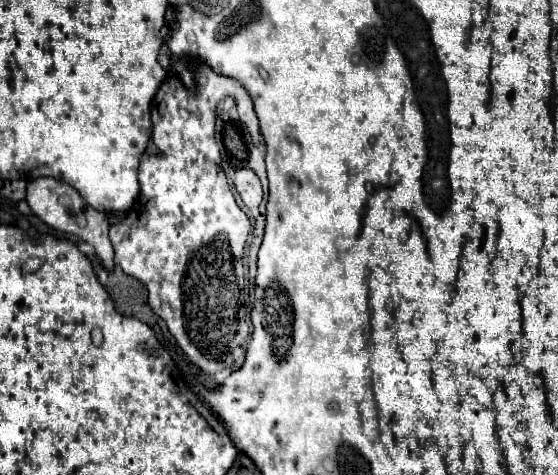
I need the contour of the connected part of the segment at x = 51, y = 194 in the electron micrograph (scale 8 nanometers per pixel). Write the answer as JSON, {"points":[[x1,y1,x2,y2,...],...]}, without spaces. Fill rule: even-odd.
{"points":[[34,178,28,182,26,192,28,192,26,202,36,216,40,216,48,226,52,226,60,232,74,234,74,236,82,238,84,242,92,244,96,254,100,256,104,268,108,272,114,272,114,250,112,250,112,244,108,240,108,226,110,224,108,224,106,214,88,206,84,202,84,198,78,194,78,190,74,190,72,186,68,186,64,182,58,182,56,178]]}

